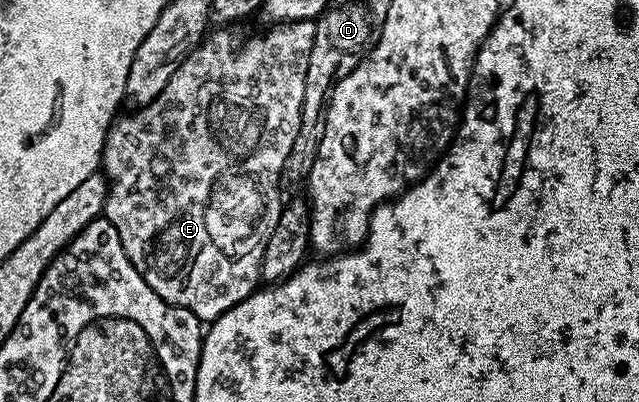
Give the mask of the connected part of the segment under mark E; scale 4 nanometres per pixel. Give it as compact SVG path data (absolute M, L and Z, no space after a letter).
M294 20L288 24L276 24L268 29L264 36L255 36L244 44L239 44L238 38L231 30L215 30L215 33L212 31L204 35L203 41L179 63L173 78L169 78L165 90L161 90L161 94L157 94L153 102L142 105L132 116L120 115L112 123L103 147L101 172L106 176L108 183L107 201L103 207L105 219L117 230L129 262L133 262L141 278L145 278L149 287L166 304L176 304L178 308L189 310L201 322L215 320L221 314L225 314L225 310L237 306L256 291L260 283L261 254L265 254L265 246L269 246L269 234L273 234L273 226L277 226L277 218L281 211L279 184L281 185L283 167L289 158L289 150L293 150L297 130L301 130L305 74L309 66L309 54L313 50L315 20Z

